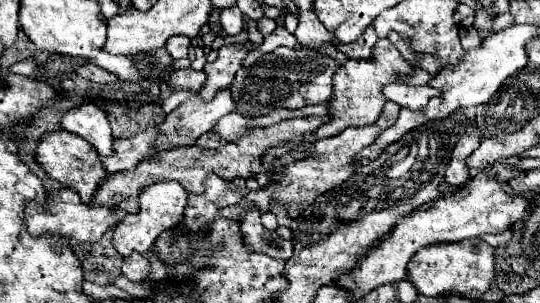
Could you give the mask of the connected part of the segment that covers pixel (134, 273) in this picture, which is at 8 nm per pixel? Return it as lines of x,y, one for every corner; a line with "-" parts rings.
133,252
130,256
127,256
127,258
123,260
123,266
121,266
123,276
127,276
127,278
133,280
133,282
143,282
143,280
147,280
149,274
151,274
149,258
151,258
151,252
147,252
147,254
137,254
137,252

